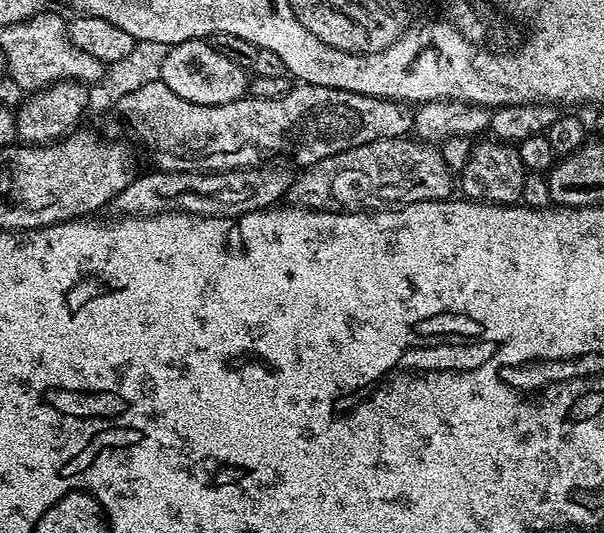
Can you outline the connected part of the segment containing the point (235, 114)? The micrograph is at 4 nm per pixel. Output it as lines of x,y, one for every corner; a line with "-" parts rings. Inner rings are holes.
159,80
124,95
116,110
138,130
157,169
207,174
260,166
277,159
277,154
305,168
372,140
407,137
414,129
414,110
405,102
316,84
294,84
279,98
247,96
232,104
205,106
176,96

